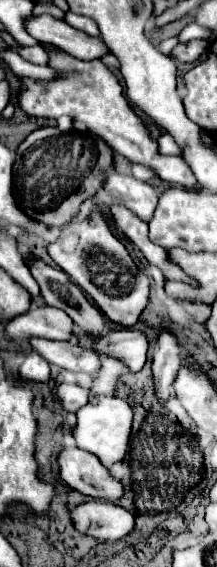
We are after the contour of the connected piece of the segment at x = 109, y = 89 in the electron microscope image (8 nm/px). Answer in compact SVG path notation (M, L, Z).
M40 44L48 54L48 66L56 72L52 80L36 80L36 78L20 78L20 88L16 92L18 106L30 116L44 116L58 120L60 116L68 116L74 122L82 122L90 132L98 132L114 152L130 160L132 164L148 166L156 172L156 176L172 186L180 186L186 190L196 190L198 182L186 162L180 156L164 156L158 150L156 138L144 126L142 118L130 108L122 86L116 74L104 66L100 60L78 60L70 58L70 54L54 48L52 44Z

